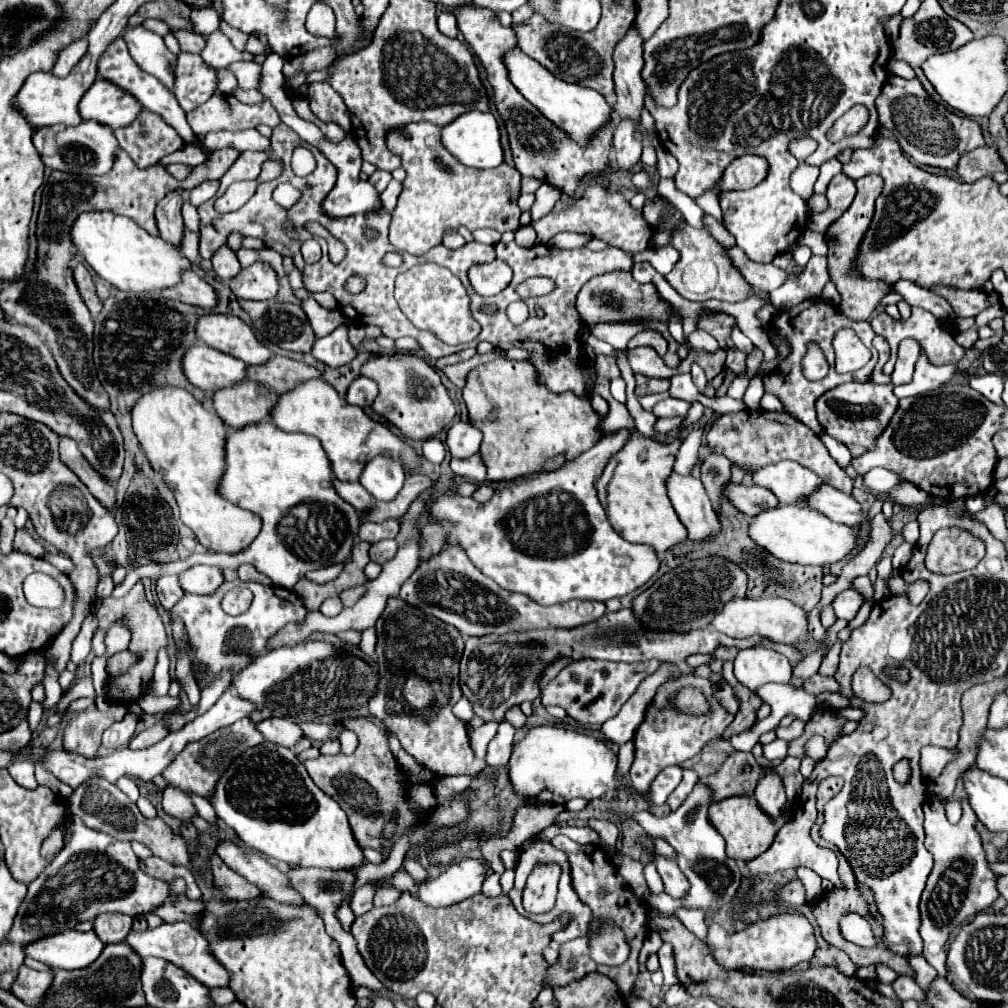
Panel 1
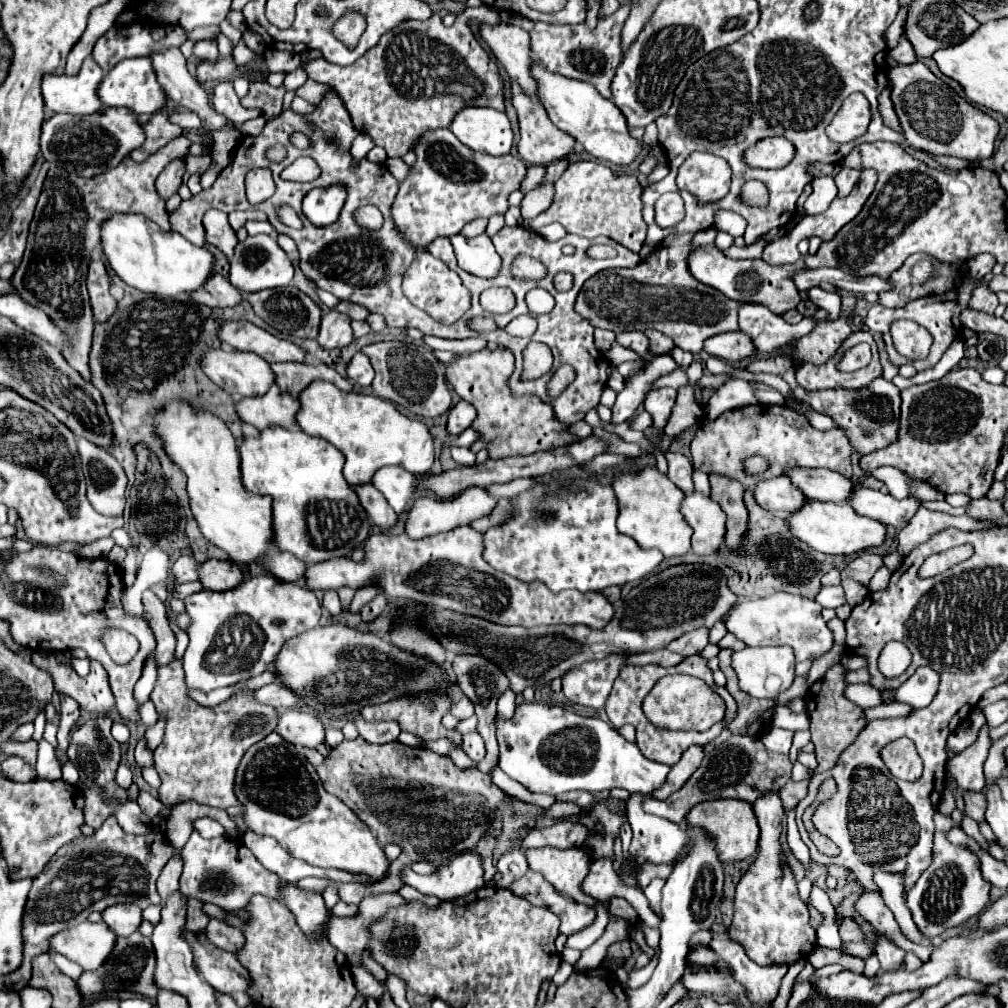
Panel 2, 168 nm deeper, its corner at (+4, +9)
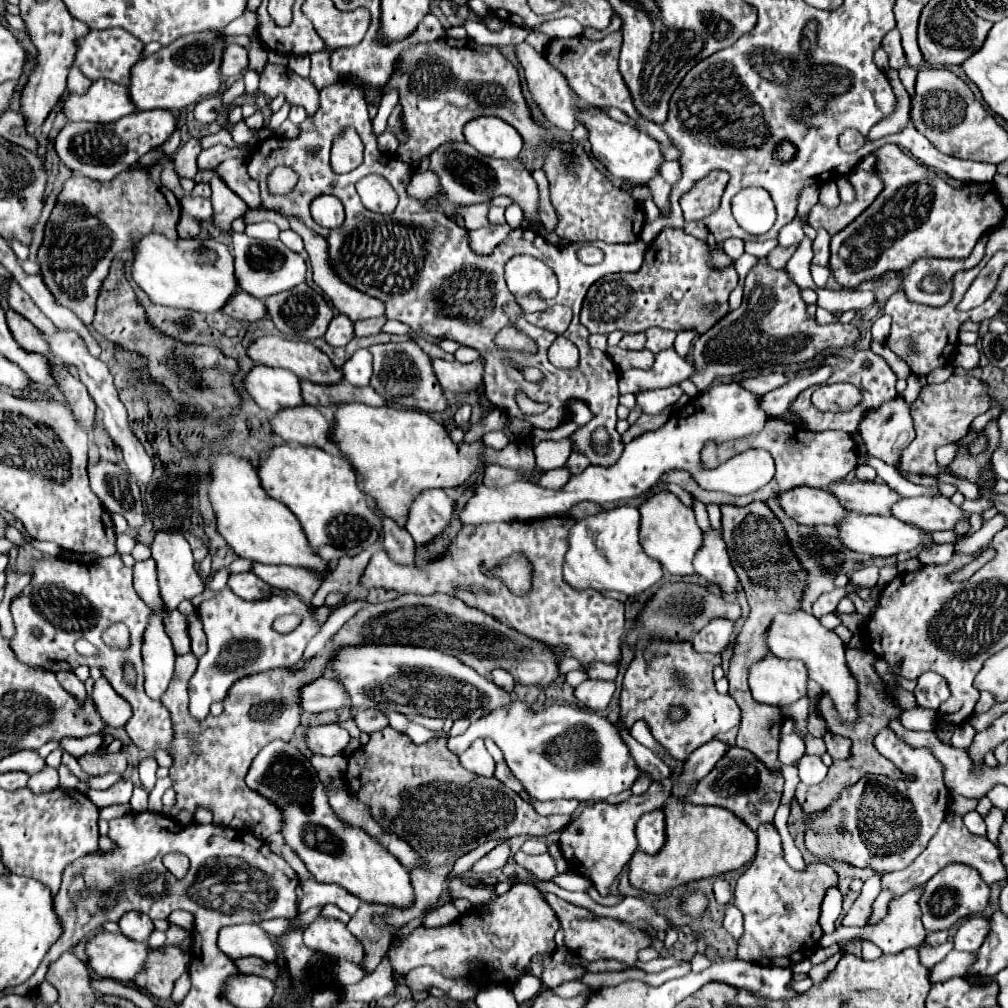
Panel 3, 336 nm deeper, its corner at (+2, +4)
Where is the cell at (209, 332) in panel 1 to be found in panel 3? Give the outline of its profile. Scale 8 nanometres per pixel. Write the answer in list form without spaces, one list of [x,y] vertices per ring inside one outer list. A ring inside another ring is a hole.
[[[264,335],[264,337],[254,339],[248,345],[246,351],[248,351],[248,357],[254,363],[288,369],[288,371],[296,373],[300,379],[308,379],[312,383],[336,383],[336,381],[342,379],[342,373],[336,371],[336,367],[332,365],[332,361],[318,347],[314,347],[310,341],[288,341],[288,339],[282,339],[282,337]]]

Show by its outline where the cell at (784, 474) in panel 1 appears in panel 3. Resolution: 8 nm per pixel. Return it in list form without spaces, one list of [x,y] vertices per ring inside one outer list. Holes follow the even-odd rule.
[[[840,481],[832,483],[832,487],[826,487],[826,491],[832,491],[846,511],[874,515],[888,515],[890,507],[900,499],[892,489],[888,489],[886,483],[880,481]]]

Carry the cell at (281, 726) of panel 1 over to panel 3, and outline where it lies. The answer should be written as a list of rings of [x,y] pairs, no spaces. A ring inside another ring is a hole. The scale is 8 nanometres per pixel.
[[[330,723],[330,725],[316,725],[306,729],[304,739],[310,753],[338,755],[348,745],[350,735],[346,729],[338,727],[336,723]]]

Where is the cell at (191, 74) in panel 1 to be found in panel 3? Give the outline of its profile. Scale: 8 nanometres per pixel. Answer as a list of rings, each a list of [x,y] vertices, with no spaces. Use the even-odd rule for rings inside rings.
[[[320,195],[310,205],[312,219],[326,229],[336,229],[344,221],[344,207],[334,195]]]

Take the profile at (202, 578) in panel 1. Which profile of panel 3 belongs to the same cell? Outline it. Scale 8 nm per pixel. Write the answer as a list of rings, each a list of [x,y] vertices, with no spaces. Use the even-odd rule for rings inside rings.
[[[252,571],[250,573],[230,573],[228,575],[228,589],[234,591],[234,595],[254,601],[270,595],[270,585],[266,585],[262,579],[258,579]]]

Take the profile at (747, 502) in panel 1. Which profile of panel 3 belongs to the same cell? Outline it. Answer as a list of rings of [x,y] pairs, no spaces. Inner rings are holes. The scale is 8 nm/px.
[[[794,487],[780,493],[778,499],[782,511],[800,525],[836,525],[846,515],[838,499],[824,489]]]

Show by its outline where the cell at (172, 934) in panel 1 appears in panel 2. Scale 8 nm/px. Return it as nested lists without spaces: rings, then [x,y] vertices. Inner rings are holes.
[[[186,932],[186,938],[190,938],[190,946],[194,950],[194,962],[198,962],[198,970],[202,978],[218,992],[222,994],[234,994],[234,992],[248,992],[252,986],[250,972],[238,962],[238,958],[226,950],[218,950],[214,944],[200,944],[192,932]]]

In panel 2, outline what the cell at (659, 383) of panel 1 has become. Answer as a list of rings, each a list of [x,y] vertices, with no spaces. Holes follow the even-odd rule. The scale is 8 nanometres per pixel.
[[[677,368],[674,372],[659,378],[654,382],[654,388],[661,388],[665,386],[671,386],[678,390],[688,384],[688,378],[686,378],[686,371],[683,368]]]

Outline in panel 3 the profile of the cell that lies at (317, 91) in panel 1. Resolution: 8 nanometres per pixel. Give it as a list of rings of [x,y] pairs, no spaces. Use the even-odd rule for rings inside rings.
[[[266,63],[260,75],[260,93],[266,97],[276,97],[284,93],[290,105],[302,105],[308,115],[314,115],[318,109],[318,91],[312,83],[284,65]]]

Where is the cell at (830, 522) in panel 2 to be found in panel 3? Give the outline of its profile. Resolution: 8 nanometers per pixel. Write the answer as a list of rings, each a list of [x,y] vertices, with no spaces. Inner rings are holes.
[[[848,513],[838,525],[836,525],[836,537],[842,543],[844,549],[856,551],[856,553],[866,553],[872,557],[892,557],[898,553],[910,553],[918,551],[922,547],[932,545],[930,533],[912,527],[908,523],[902,523],[900,519],[888,515],[860,515],[860,513]]]

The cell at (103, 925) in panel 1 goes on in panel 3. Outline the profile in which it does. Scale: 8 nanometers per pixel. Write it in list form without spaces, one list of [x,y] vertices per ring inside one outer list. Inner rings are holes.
[[[136,911],[124,913],[122,919],[118,921],[118,925],[120,925],[120,931],[132,941],[146,941],[148,935],[154,931],[152,919],[144,913],[136,913]]]

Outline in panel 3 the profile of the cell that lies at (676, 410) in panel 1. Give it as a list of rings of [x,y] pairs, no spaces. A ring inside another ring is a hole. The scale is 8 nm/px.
[[[678,385],[666,387],[666,389],[656,389],[656,391],[644,391],[636,397],[640,409],[646,415],[658,415],[660,411],[664,411],[666,407],[670,407],[672,403],[676,403],[676,399],[682,395],[682,389]]]

